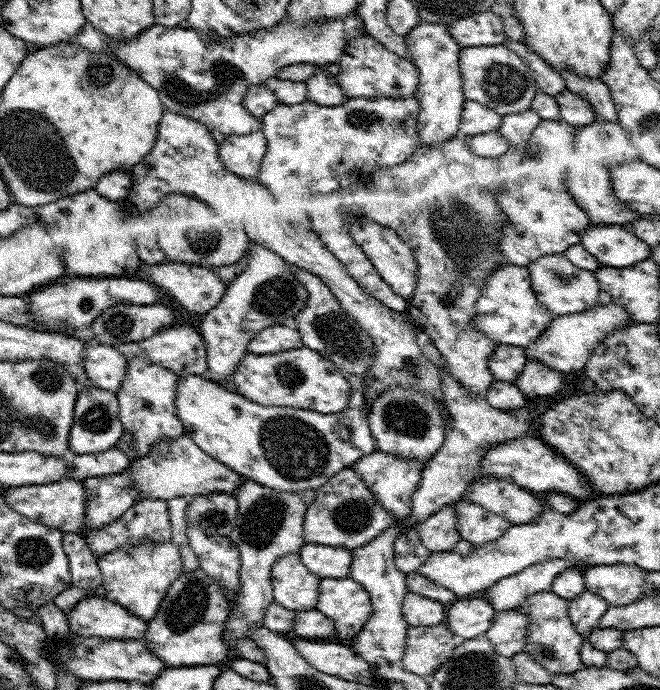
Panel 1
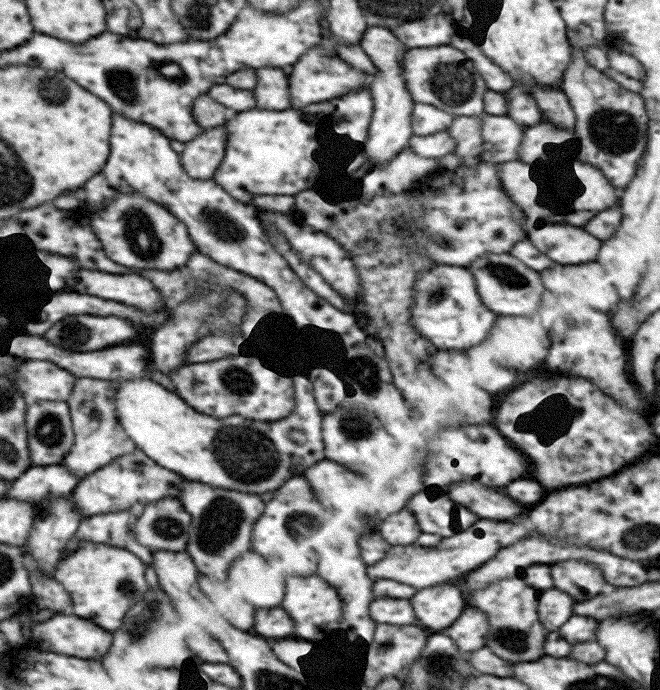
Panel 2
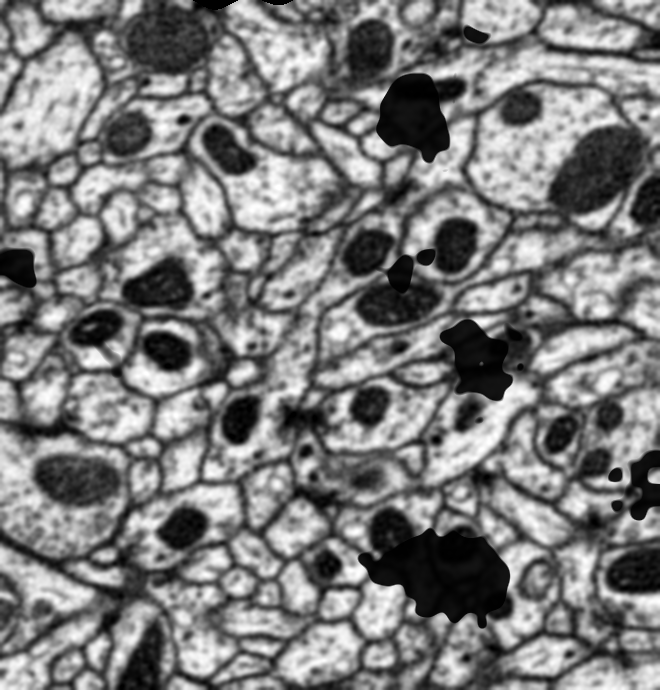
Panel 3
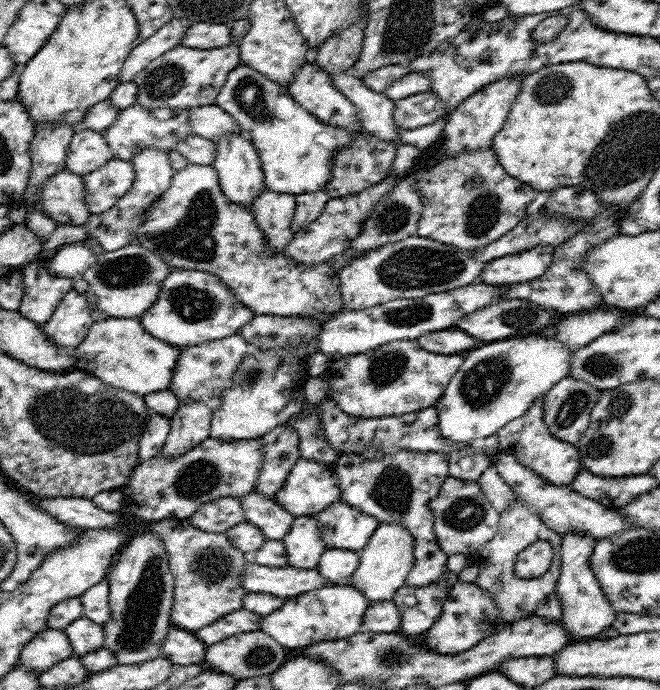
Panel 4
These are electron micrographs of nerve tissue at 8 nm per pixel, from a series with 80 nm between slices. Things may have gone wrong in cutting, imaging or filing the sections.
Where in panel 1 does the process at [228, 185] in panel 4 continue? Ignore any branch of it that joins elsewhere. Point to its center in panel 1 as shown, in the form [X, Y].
[437, 56]

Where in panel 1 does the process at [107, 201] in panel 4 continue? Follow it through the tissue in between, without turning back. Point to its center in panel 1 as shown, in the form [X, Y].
[590, 187]

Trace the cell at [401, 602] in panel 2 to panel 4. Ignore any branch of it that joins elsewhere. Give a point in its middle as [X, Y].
[240, 622]

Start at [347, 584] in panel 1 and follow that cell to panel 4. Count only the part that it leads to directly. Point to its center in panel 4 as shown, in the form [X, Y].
[333, 613]

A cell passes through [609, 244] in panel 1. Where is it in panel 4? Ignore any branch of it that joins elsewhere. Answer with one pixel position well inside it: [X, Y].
[13, 249]

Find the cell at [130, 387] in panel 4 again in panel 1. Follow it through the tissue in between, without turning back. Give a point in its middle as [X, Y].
[566, 347]

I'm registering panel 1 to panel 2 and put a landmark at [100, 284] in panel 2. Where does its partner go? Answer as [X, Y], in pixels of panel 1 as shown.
[151, 272]

